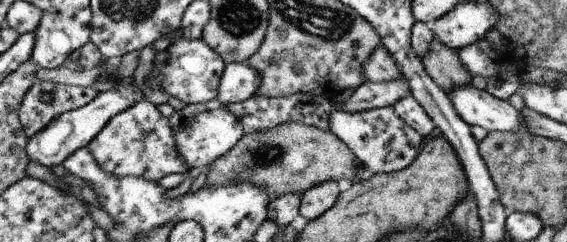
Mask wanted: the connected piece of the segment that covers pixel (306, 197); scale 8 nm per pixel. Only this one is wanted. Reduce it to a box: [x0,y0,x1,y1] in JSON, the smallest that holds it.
[299,181,340,222]

